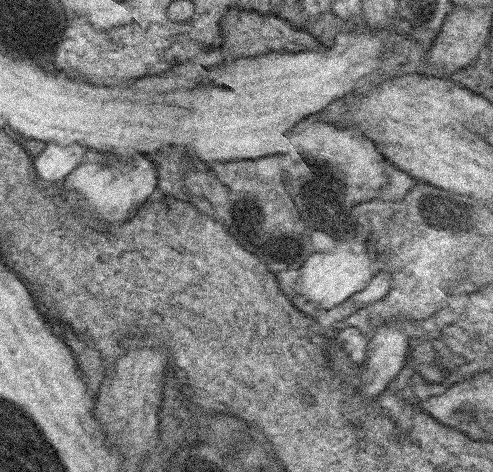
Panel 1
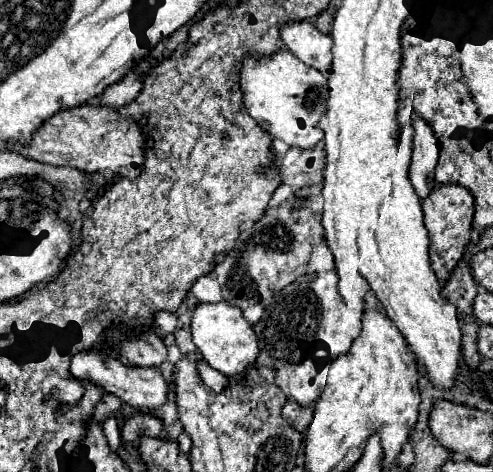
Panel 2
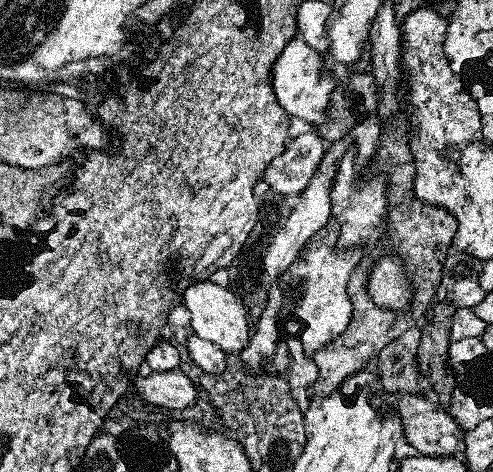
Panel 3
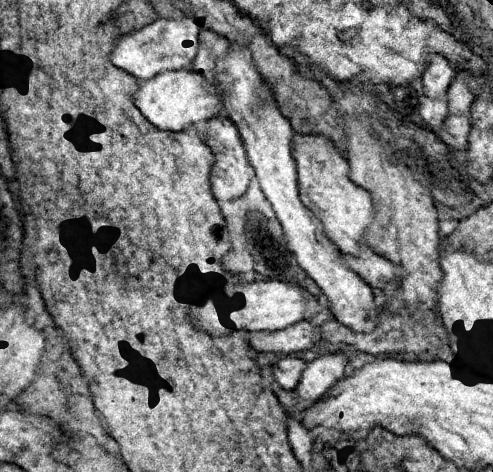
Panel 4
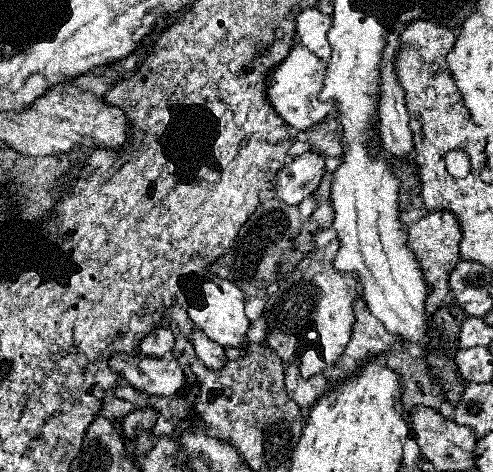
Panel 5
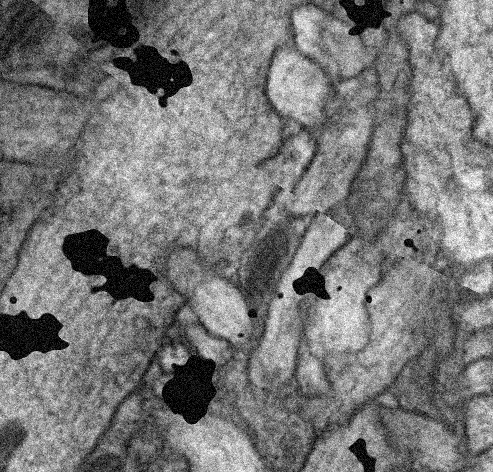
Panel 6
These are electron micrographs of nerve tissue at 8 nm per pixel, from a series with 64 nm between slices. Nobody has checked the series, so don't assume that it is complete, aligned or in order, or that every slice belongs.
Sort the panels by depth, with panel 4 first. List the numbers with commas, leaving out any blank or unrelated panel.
4, 6, 3, 5, 1, 2

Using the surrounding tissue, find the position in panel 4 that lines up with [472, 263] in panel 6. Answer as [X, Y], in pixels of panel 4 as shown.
[418, 67]

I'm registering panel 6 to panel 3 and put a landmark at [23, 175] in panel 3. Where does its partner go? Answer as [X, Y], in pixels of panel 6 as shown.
[32, 172]

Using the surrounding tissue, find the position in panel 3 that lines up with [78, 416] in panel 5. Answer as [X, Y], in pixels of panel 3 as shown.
[82, 428]

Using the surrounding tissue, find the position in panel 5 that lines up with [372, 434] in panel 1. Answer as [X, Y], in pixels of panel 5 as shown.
[68, 365]

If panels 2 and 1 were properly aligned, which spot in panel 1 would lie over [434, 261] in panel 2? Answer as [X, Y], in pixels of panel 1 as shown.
[292, 48]

